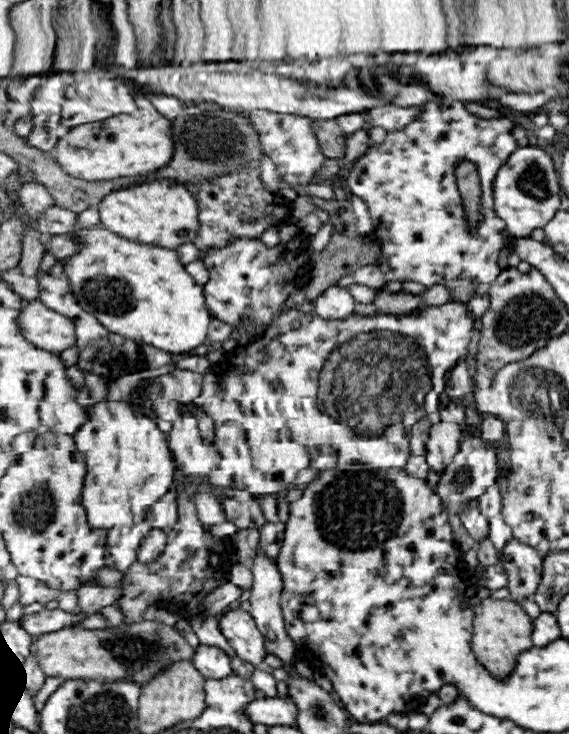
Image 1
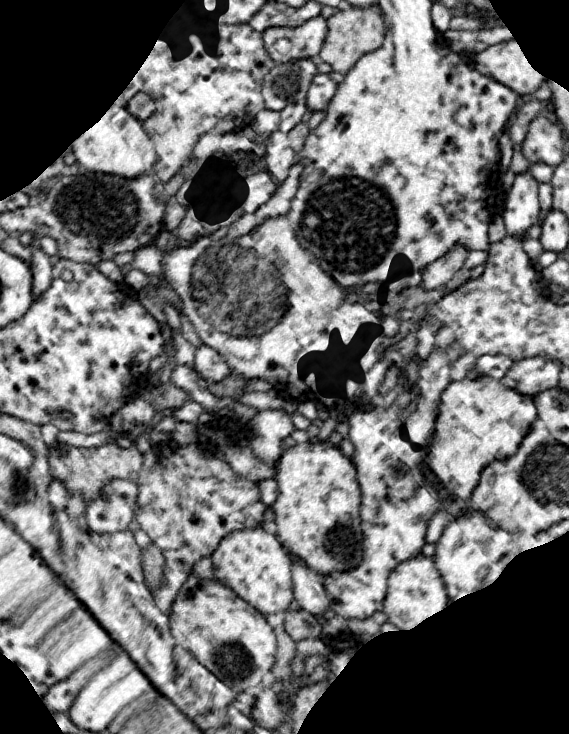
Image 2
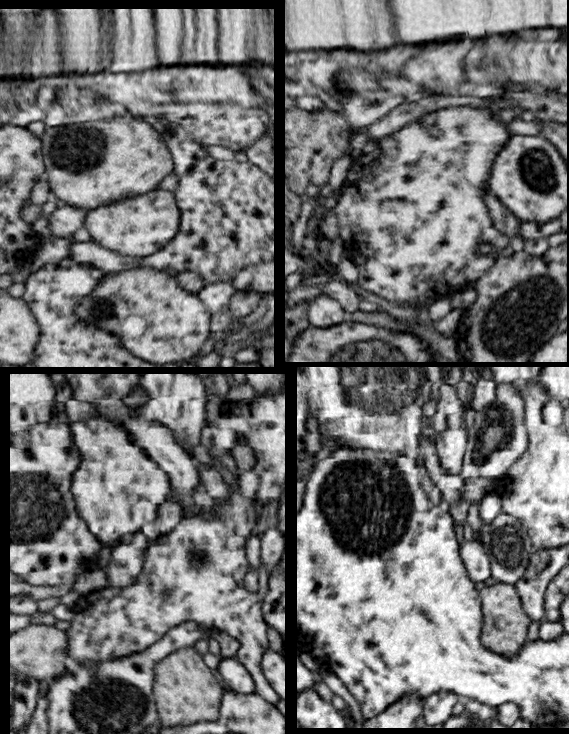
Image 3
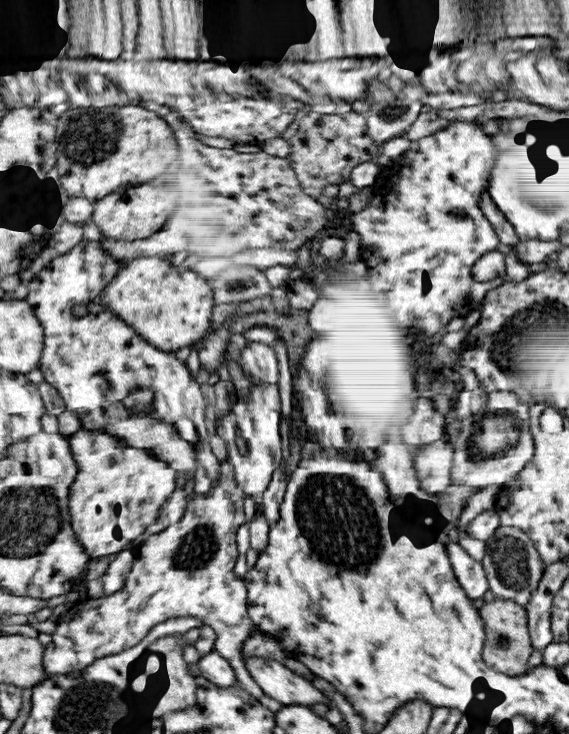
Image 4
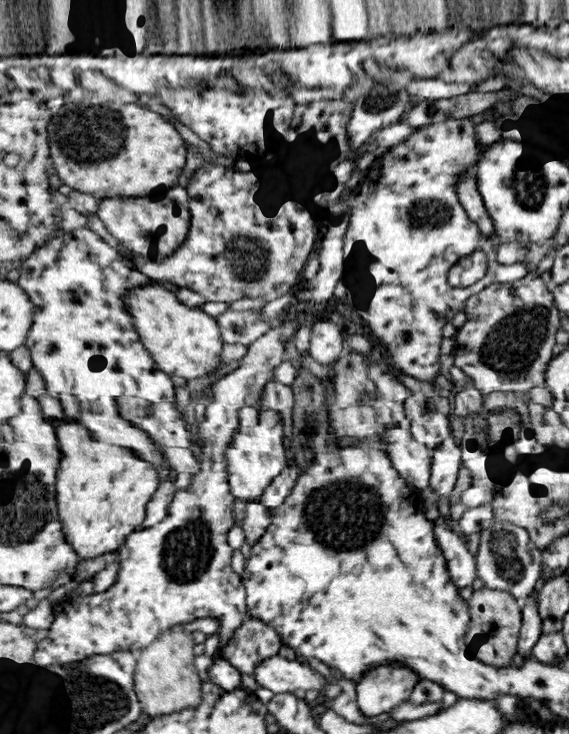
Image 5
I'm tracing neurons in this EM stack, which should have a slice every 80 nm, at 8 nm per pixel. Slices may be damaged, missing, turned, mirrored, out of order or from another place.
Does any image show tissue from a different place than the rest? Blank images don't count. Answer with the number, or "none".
none

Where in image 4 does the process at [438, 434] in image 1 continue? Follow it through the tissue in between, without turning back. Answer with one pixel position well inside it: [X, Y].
[434, 459]

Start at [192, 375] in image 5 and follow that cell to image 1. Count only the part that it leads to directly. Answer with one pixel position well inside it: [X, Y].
[143, 292]

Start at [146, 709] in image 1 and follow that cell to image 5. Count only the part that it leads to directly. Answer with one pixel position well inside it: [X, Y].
[168, 682]

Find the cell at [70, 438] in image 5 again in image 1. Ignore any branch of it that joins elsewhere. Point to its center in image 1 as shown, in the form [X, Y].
[131, 465]

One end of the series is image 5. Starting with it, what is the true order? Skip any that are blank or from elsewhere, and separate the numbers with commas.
5, 4, 3, 2, 1

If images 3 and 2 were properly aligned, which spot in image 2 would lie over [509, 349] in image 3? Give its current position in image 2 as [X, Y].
[130, 195]

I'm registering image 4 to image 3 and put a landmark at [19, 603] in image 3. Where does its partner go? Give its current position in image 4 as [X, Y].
[8, 615]

